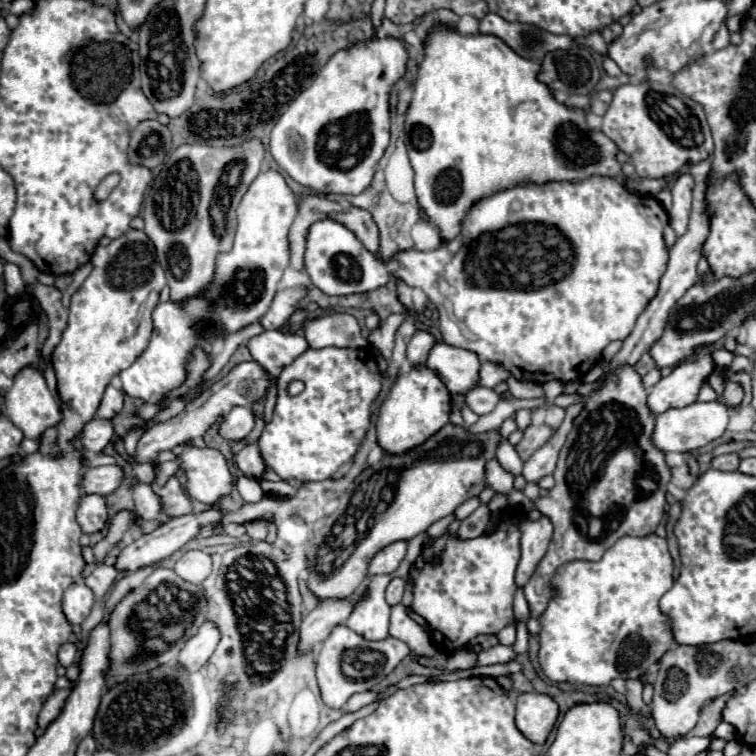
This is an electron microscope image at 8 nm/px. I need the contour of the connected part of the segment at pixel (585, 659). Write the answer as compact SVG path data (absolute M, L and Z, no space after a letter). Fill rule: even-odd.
M647 535L647 537L621 537L611 549L607 549L607 553L603 555L601 561L591 563L591 561L573 561L563 565L555 579L553 579L553 587L557 589L557 597L551 599L549 607L545 609L545 613L539 617L541 621L541 633L539 633L539 663L545 671L545 675L555 681L555 683L573 683L573 685L589 685L589 687L605 687L609 685L611 679L635 679L641 677L653 663L657 663L661 659L661 655L667 651L667 647L673 643L673 637L669 633L669 621L667 617L663 617L661 609L659 609L659 601L661 597L671 589L673 585L673 557L669 555L667 549L667 541L663 537L657 535Z

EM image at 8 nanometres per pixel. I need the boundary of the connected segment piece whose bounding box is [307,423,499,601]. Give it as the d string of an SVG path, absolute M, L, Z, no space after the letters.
M451 423L445 425L435 437L427 439L423 445L415 447L411 453L401 457L383 455L383 459L365 469L349 491L339 497L337 511L327 517L325 527L315 537L315 545L309 549L309 579L307 587L319 601L329 599L349 599L359 591L367 577L369 561L375 557L377 551L387 547L393 541L411 539L423 531L427 531L435 521L453 513L465 499L479 495L485 487L483 481L483 465L487 459L495 457L495 449L499 445L499 431L489 431L483 435L467 435L463 427L453 427Z

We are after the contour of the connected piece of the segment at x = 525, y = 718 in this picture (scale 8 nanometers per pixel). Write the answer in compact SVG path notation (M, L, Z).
M521 693L517 699L515 723L533 743L545 743L559 715L557 703L543 693Z

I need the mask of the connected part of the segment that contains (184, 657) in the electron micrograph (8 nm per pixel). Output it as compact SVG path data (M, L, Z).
M205 621L203 627L187 645L181 649L177 663L183 665L187 671L199 671L213 655L221 639L221 631L213 621Z

